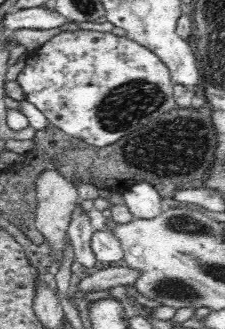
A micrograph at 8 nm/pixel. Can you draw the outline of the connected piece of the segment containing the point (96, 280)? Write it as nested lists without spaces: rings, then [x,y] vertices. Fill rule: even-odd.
[[[105,265],[101,266],[97,272],[81,280],[76,288],[78,291],[93,293],[117,286],[134,285],[140,277],[141,271],[139,269],[118,265]]]

